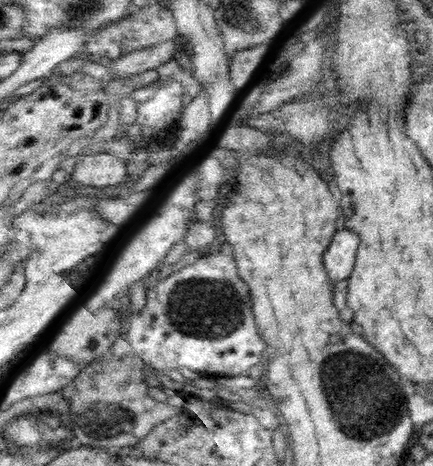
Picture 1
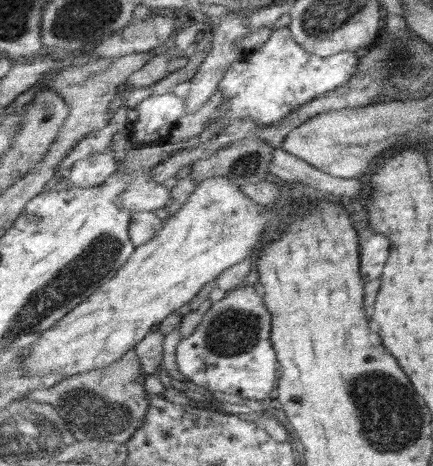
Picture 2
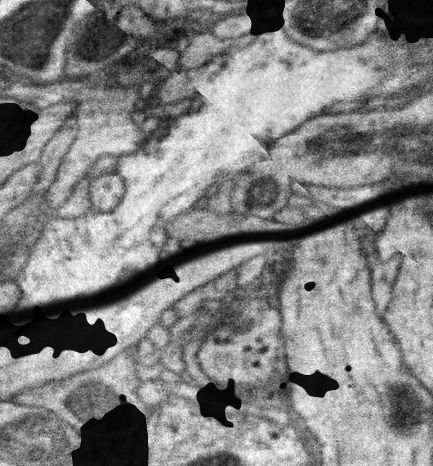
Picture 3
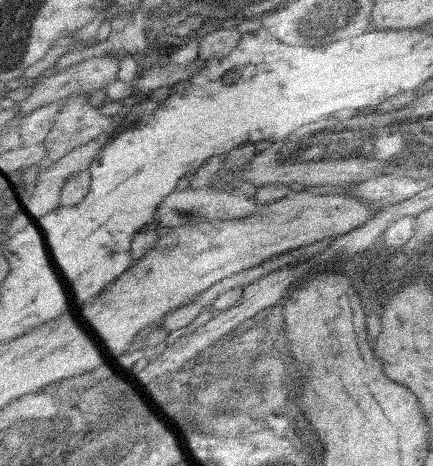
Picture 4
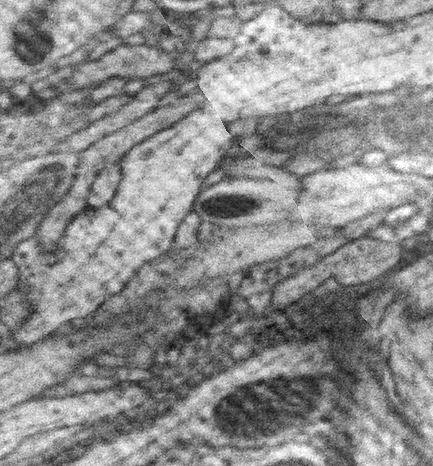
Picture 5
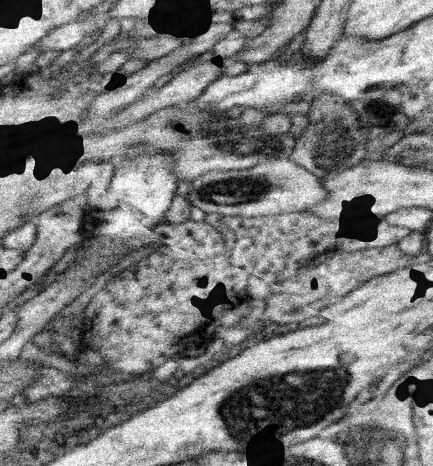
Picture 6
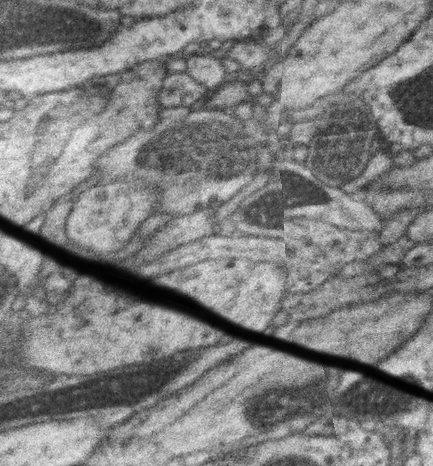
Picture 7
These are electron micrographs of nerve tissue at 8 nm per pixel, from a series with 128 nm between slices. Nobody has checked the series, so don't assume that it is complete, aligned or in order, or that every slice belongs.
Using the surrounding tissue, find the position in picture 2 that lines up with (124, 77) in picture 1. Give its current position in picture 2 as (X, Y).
(119, 77)

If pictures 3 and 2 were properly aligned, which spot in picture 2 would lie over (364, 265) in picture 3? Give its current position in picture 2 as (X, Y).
(356, 271)

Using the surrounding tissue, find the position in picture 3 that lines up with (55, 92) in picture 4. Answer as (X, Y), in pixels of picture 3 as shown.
(88, 97)

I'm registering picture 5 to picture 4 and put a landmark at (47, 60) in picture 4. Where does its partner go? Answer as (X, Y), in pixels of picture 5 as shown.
(74, 55)

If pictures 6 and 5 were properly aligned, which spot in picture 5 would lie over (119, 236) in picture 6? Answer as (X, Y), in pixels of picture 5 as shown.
(116, 240)

